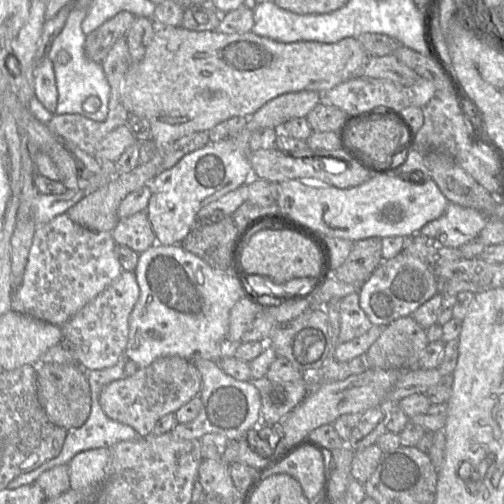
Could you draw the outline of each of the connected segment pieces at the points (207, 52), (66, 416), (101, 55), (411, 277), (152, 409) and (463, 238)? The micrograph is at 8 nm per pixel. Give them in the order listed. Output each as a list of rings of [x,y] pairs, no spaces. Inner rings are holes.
[[[180,26],[157,27],[146,48],[144,57],[132,63],[121,86],[121,101],[129,115],[147,119],[150,123],[155,153],[150,161],[139,164],[134,170],[116,175],[104,187],[89,193],[66,213],[76,224],[96,232],[112,232],[118,217],[118,208],[130,193],[150,185],[163,171],[164,157],[172,145],[194,132],[207,132],[215,125],[233,117],[249,118],[269,101],[287,93],[304,90],[325,93],[353,77],[360,77],[369,54],[357,38],[347,37],[336,43],[301,41],[282,43],[258,36],[252,31],[243,34],[224,34],[214,31],[191,31]]]
[[[38,364],[37,393],[50,421],[66,431],[81,427],[90,415],[90,385],[86,371],[77,364]]]
[[[128,11],[119,12],[88,34],[84,43],[86,57],[95,63],[102,64],[116,41],[126,37],[135,18]]]
[[[404,250],[393,258],[383,260],[358,290],[360,307],[373,325],[380,326],[386,326],[400,317],[411,316],[420,305],[437,292],[438,287],[433,267]]]
[[[167,356],[157,359],[148,367],[138,369],[133,376],[106,385],[100,393],[99,403],[110,419],[132,427],[138,437],[144,438],[152,434],[159,419],[169,413],[175,414],[179,408],[199,396],[200,389],[201,377],[193,363],[178,356]]]
[[[449,202],[443,214],[426,223],[419,233],[438,240],[443,246],[458,248],[477,237],[487,223],[486,218],[477,210]]]

